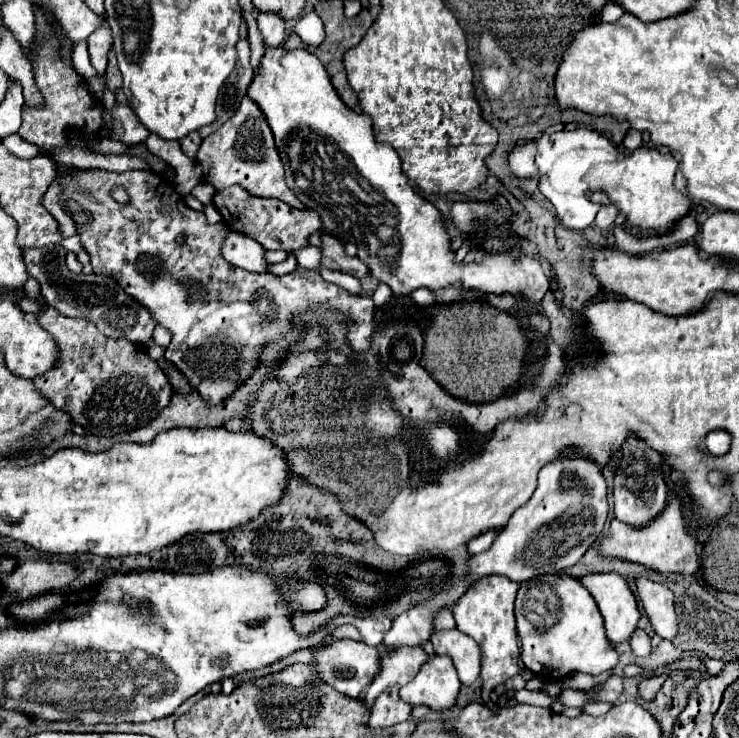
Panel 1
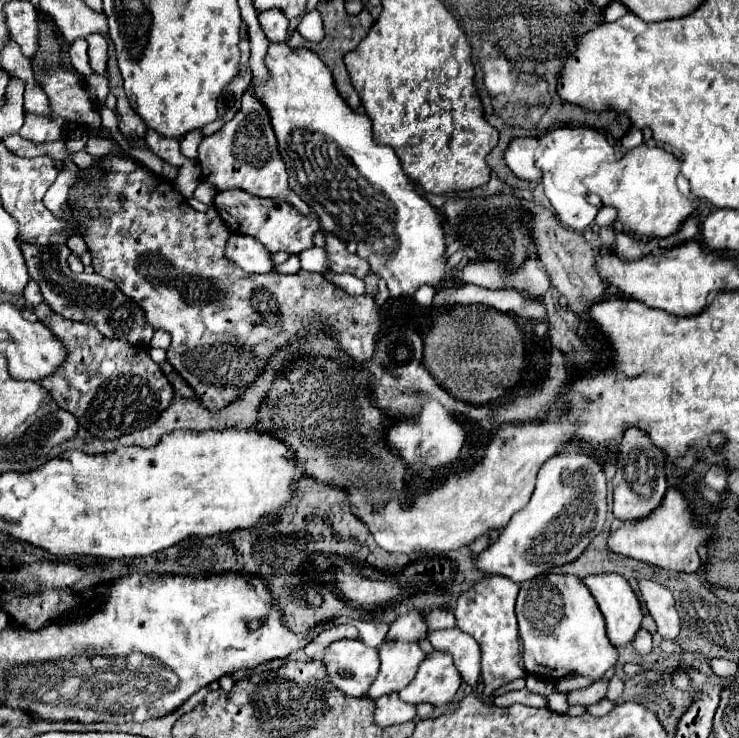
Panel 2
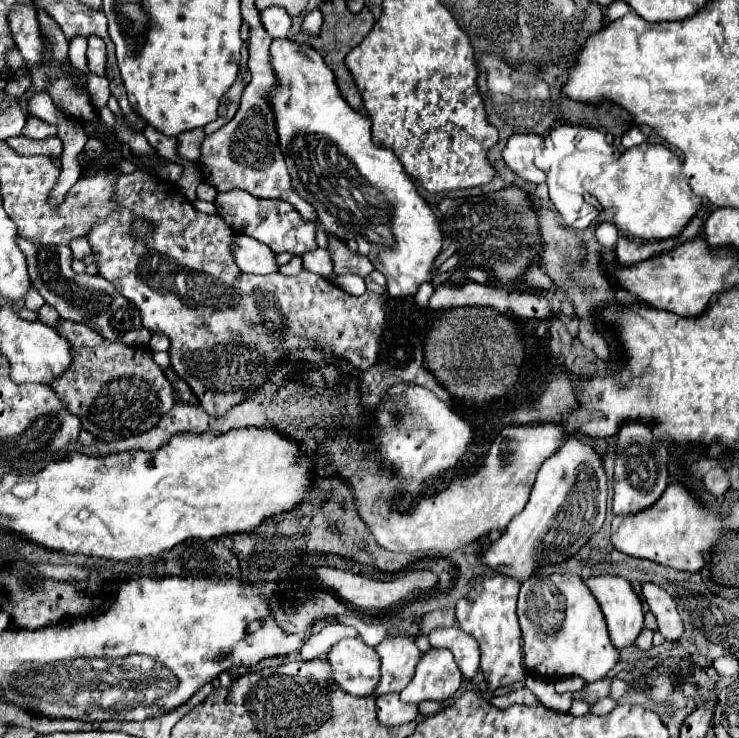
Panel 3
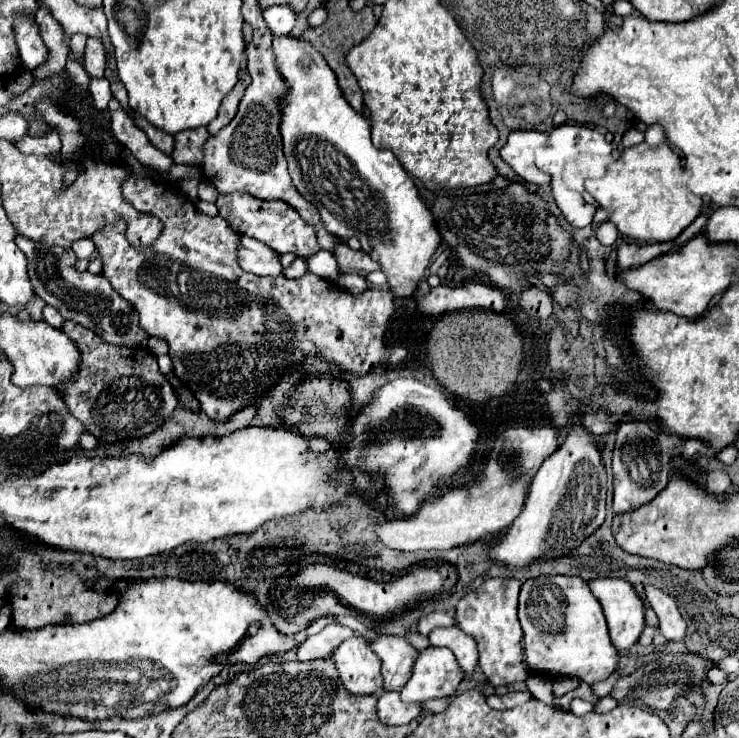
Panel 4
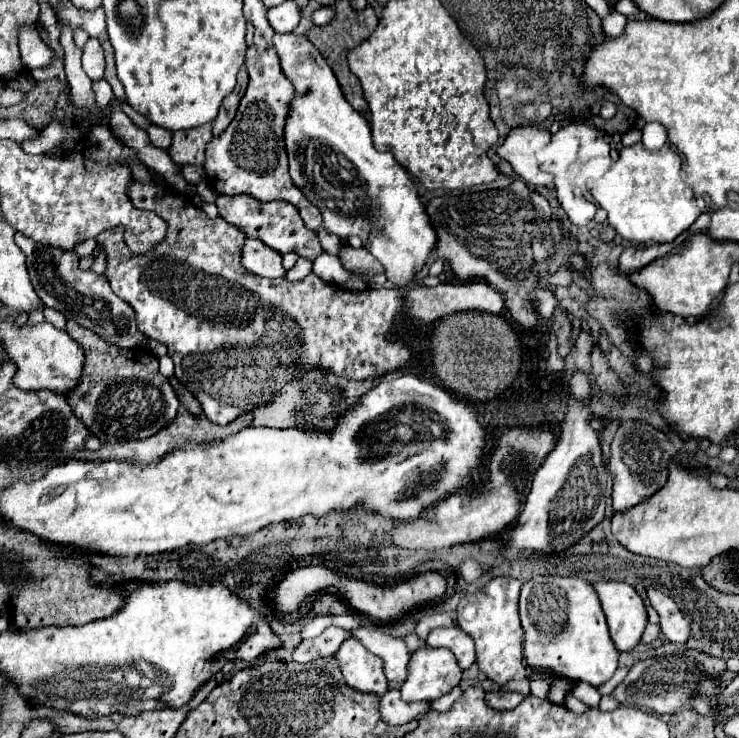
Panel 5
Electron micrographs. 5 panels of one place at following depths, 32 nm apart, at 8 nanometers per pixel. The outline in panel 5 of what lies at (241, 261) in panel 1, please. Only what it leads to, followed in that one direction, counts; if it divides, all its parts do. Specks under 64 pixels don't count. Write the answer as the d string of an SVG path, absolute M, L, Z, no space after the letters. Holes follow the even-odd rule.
M248 238L242 248L242 264L246 270L256 272L264 278L282 278L286 276L286 270L282 266L282 254L272 252L266 244L262 244L256 238Z

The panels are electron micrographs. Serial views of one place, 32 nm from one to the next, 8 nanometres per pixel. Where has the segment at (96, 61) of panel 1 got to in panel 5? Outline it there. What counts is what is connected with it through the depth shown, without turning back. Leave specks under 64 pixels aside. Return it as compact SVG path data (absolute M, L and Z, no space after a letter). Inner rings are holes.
M90 38L84 46L82 56L82 68L90 80L102 80L104 78L104 50L96 38Z

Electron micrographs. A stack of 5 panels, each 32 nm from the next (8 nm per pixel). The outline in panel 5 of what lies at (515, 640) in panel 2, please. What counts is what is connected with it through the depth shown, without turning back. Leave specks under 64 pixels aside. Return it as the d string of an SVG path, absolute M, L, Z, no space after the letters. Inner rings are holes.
M510 576L492 578L482 590L464 596L458 604L458 626L474 638L476 664L496 684L506 684L510 680L520 680L526 676L522 664L524 632L518 618L520 586L522 582Z

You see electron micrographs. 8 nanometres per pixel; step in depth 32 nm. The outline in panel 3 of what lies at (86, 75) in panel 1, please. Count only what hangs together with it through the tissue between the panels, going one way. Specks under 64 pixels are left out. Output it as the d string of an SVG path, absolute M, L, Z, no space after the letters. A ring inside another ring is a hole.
M76 36L76 40L70 40L70 54L68 54L68 58L78 70L88 74L88 68L84 64L84 60L86 60L86 38L84 36Z

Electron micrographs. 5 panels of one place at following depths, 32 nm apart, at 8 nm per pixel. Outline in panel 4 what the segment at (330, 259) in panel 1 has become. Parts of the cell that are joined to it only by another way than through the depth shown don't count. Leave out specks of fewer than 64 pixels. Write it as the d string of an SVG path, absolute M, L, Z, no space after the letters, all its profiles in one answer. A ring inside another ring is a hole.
M338 242L338 246L334 248L334 256L344 274L356 272L360 276L366 276L370 272L380 270L380 264L376 260L372 260L372 256L368 252L352 250L352 248L348 248L346 242Z

